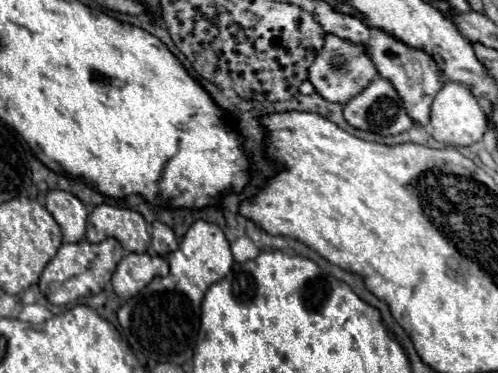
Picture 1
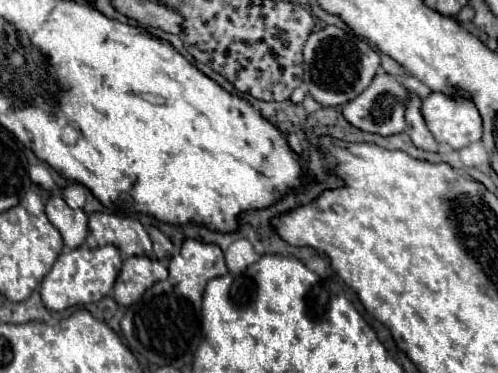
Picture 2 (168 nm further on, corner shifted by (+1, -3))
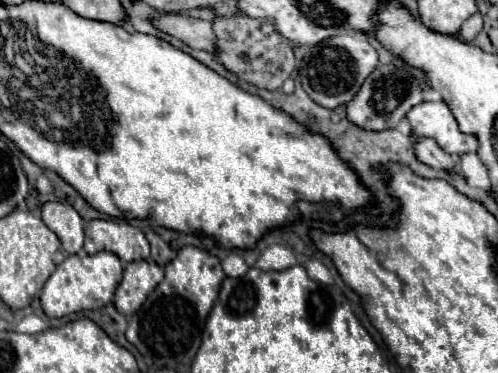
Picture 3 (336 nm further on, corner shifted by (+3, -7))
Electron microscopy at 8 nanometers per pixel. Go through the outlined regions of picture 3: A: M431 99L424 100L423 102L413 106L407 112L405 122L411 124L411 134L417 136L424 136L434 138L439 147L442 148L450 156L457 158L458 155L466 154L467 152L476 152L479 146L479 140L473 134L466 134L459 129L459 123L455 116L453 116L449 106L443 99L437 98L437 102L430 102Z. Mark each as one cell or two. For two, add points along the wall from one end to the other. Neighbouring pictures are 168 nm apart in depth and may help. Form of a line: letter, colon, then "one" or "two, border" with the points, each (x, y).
A: one

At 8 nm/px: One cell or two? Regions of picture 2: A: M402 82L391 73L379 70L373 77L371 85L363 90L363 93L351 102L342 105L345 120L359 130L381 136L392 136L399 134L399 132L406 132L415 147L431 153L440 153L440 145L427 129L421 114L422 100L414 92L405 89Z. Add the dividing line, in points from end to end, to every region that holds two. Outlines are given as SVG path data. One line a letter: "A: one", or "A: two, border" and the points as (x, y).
A: two, border (410, 91), (404, 111), (406, 131)

